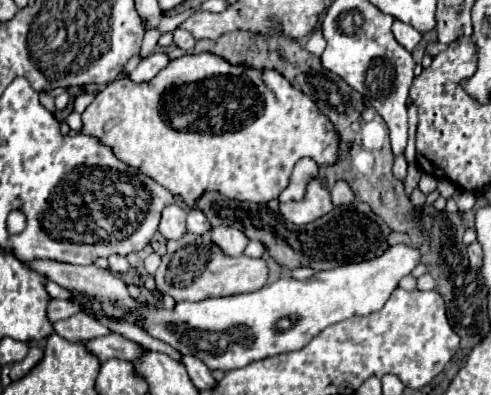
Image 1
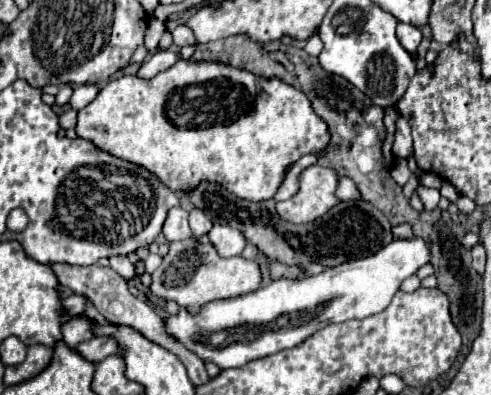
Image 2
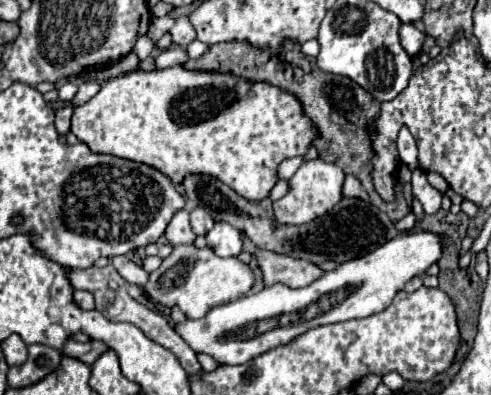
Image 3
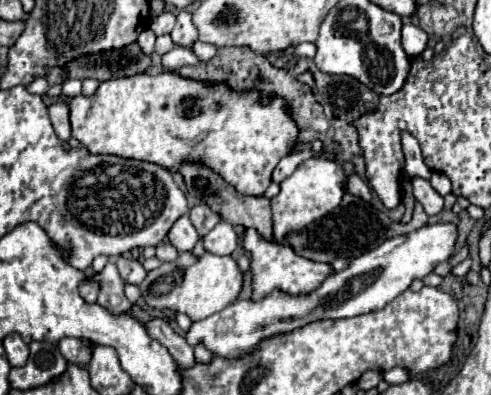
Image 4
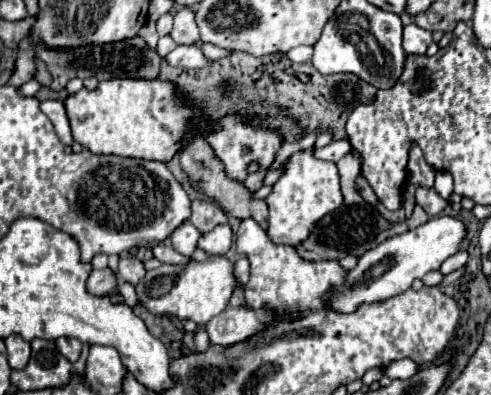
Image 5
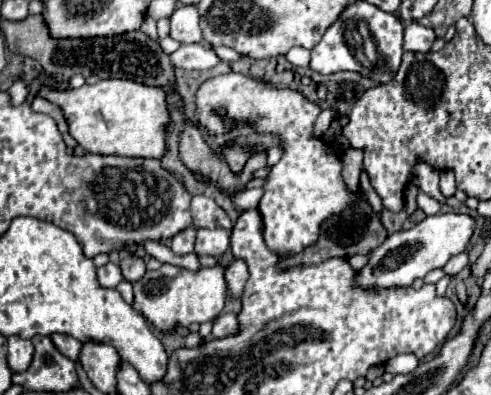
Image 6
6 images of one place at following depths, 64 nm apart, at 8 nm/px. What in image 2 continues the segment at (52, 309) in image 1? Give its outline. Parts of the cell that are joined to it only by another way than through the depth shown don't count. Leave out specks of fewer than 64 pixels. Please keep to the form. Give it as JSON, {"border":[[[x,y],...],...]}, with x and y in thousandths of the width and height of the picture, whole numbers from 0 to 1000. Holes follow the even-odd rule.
{"border":[[[147,744],[130,759],[130,780],[151,800],[167,800],[175,790],[175,775],[179,775],[179,754],[163,744]]]}

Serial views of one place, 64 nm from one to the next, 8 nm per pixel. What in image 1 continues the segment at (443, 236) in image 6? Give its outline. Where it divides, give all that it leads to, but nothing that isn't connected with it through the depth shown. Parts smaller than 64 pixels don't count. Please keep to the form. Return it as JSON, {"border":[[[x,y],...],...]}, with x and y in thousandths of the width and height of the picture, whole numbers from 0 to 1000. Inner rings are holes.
{"border":[[[807,618],[782,633],[766,658],[656,684],[623,709],[574,699],[558,719],[509,744],[367,765],[354,785],[293,775],[289,820],[273,800],[253,810],[289,825],[305,851],[346,871],[371,896],[407,901],[428,937],[448,932],[464,942],[558,896],[611,886],[672,820],[697,815],[713,800],[749,800],[770,790],[790,765],[790,749],[811,729],[811,714],[851,668],[855,633],[847,623]]]}

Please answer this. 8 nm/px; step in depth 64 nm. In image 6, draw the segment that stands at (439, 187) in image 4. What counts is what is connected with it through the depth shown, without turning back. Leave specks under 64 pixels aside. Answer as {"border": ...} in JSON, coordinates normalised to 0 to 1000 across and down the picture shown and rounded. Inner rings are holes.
{"border":[[[904,430],[896,441],[896,481],[900,481],[904,496],[921,496],[929,486],[929,456],[925,456],[925,441],[921,435]]]}

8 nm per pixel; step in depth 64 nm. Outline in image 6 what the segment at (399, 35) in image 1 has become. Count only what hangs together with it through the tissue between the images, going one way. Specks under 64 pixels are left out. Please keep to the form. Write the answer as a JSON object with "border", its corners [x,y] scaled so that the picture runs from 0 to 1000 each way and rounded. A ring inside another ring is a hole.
{"border":[[[839,56],[823,71],[823,127],[835,132],[872,132],[880,122],[880,106],[888,101],[888,86],[880,71],[868,71],[851,56]]]}

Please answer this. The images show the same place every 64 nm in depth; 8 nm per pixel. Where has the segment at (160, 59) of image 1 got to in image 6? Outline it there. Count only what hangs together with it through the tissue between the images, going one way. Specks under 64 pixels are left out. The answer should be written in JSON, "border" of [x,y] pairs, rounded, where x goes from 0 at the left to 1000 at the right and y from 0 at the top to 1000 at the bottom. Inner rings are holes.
{"border":[[[415,106],[367,116],[354,137],[346,137],[346,147],[358,172],[375,172],[375,177],[428,177],[452,157],[440,142],[436,122]]]}

